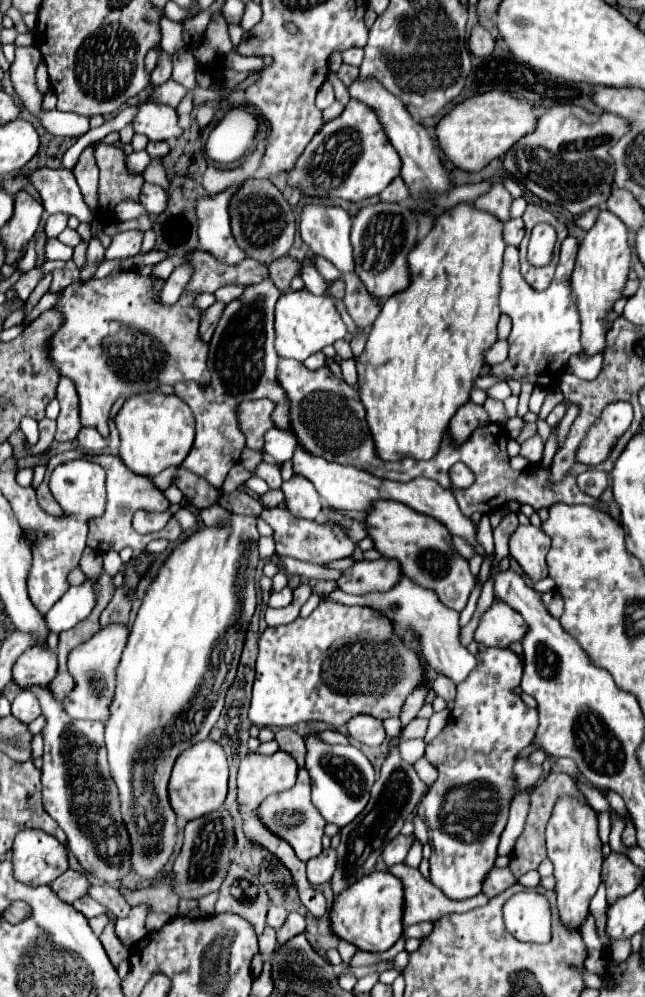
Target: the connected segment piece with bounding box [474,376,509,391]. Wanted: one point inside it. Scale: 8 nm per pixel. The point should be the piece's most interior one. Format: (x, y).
(483, 382)

